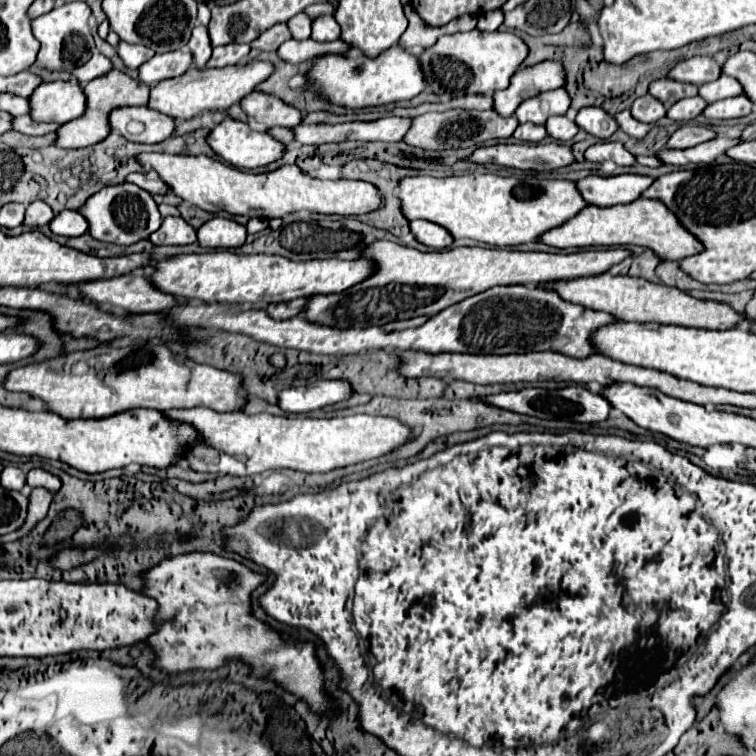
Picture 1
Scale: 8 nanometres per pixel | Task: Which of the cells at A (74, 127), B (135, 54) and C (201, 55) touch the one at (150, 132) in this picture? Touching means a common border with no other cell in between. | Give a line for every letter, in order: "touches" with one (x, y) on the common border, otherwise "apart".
A: touches (119, 108)
B: apart
C: apart

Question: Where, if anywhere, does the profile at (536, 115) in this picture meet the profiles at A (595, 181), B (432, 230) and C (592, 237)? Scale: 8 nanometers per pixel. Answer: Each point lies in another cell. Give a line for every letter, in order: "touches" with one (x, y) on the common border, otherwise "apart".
A: apart
B: apart
C: apart

